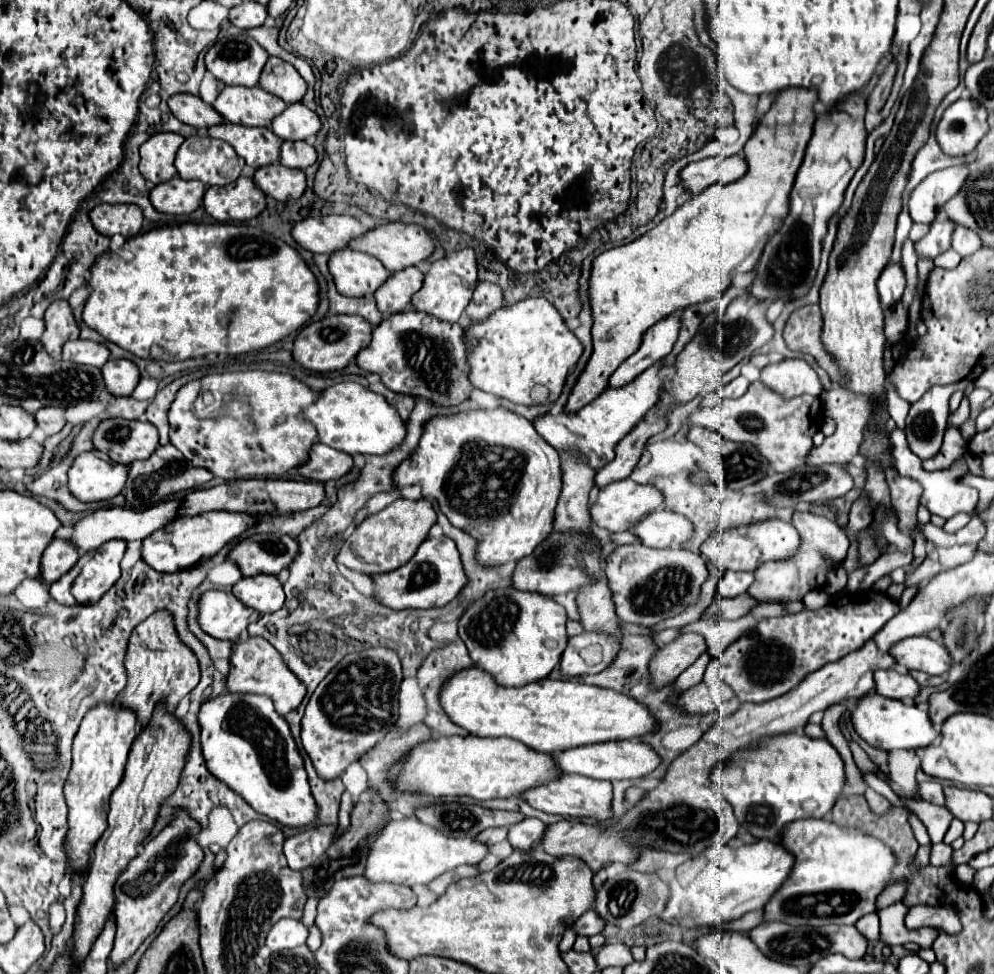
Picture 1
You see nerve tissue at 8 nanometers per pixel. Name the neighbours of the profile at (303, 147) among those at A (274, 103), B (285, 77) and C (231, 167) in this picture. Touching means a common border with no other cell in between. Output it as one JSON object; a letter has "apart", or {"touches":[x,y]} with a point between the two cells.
{"A":"apart","B":"apart","C":"apart"}

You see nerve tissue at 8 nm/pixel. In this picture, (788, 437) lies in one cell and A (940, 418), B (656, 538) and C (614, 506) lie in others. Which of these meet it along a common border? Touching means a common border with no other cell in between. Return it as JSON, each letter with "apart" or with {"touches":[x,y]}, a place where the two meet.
{"A":"apart","B":"apart","C":"apart"}

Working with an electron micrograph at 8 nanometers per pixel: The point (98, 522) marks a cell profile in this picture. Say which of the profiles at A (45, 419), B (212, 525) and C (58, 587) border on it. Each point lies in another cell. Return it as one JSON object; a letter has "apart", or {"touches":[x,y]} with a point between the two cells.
{"A":"apart","B":{"touches":[160,528]},"C":{"touches":[105,542]}}

